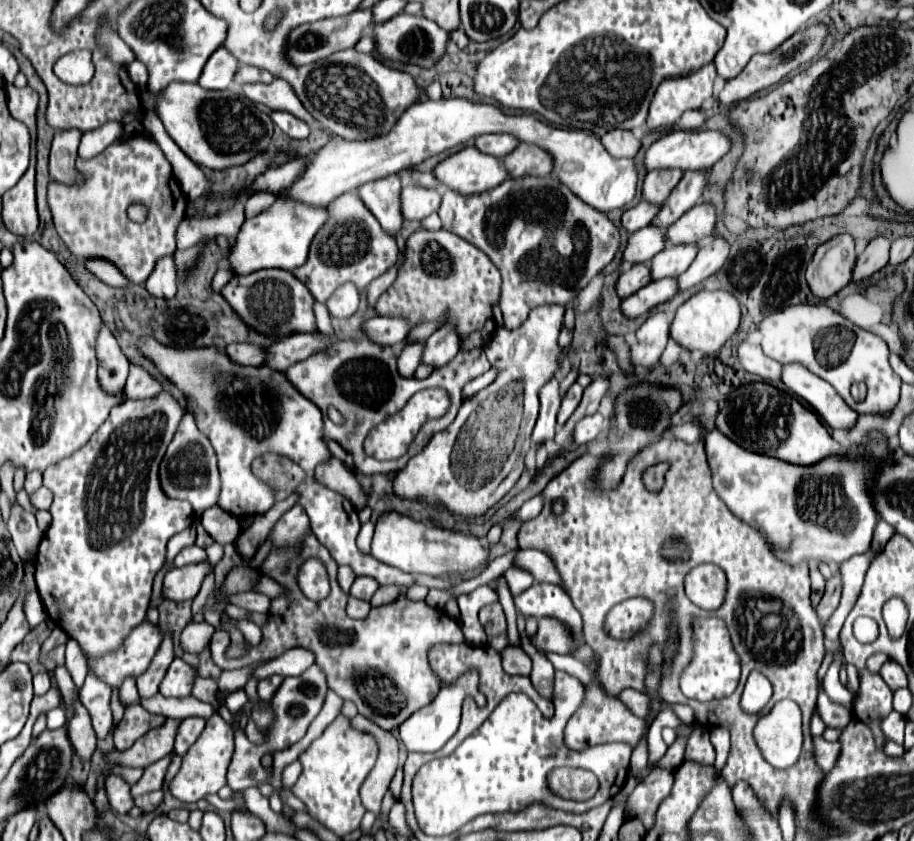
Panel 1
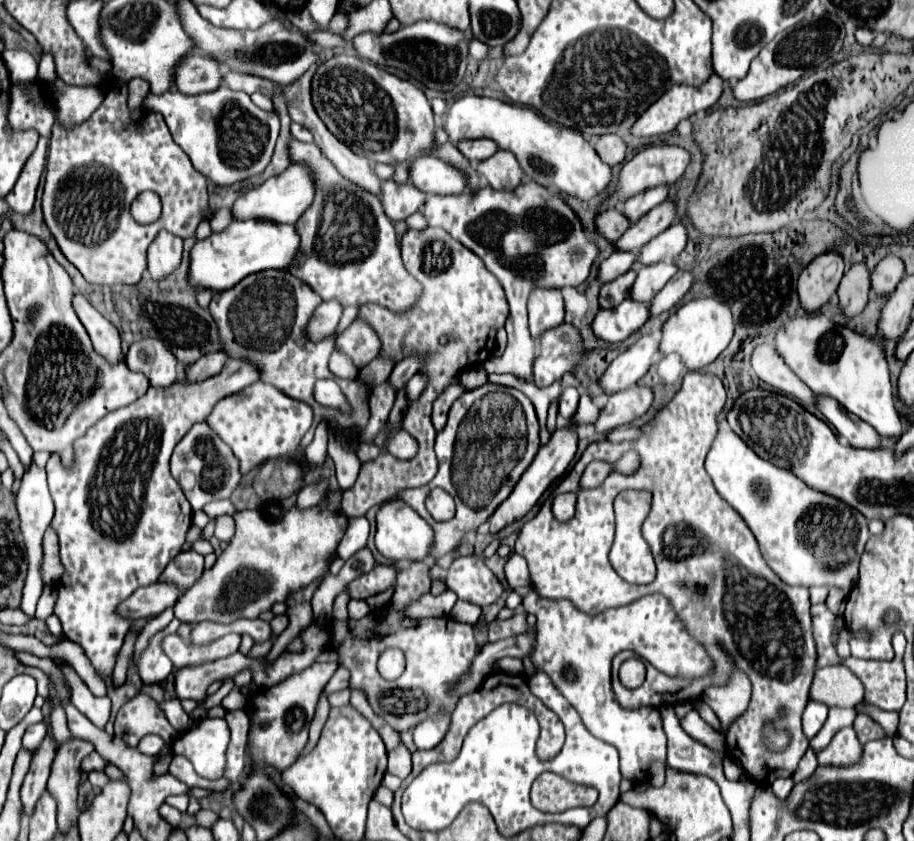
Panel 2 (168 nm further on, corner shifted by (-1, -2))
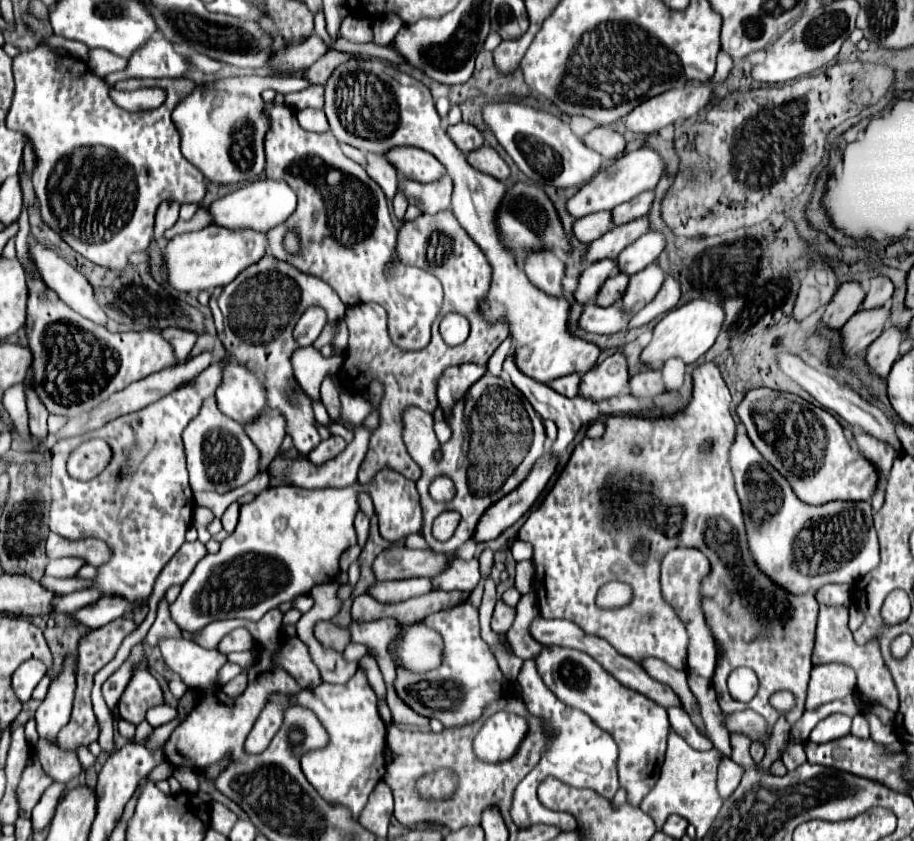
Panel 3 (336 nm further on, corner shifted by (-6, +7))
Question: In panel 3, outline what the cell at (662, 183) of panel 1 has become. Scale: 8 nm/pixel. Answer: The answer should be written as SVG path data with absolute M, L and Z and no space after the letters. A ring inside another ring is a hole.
M646 191L646 193L622 203L622 205L614 207L612 209L612 225L624 225L624 223L630 223L634 219L644 217L650 211L652 199L654 199L654 193Z

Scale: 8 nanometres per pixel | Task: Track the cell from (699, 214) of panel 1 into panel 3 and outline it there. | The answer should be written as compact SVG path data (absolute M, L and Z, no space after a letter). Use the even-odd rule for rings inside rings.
M652 231L644 233L618 255L616 259L618 271L628 277L642 271L644 267L652 265L658 259L658 255L664 251L664 245L666 241L660 233L652 233Z

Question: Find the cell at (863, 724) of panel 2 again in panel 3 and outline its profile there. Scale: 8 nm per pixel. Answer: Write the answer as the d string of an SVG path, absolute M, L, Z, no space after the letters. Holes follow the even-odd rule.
M856 715L854 717L854 723L852 723L852 735L856 735L858 739L868 739L870 737L870 731L868 731L868 723L862 715Z

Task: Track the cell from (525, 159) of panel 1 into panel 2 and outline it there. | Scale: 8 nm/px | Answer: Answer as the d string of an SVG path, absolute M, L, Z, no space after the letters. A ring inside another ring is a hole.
M499 150L491 158L483 160L477 166L477 170L497 190L517 188L525 178L525 172L523 172L521 164L517 162L517 156L513 152L507 152L507 150Z

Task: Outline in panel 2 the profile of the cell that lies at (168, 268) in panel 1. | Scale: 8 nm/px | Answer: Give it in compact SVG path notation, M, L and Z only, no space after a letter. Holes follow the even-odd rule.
M161 232L161 236L153 240L147 252L151 278L163 280L171 276L181 264L181 254L183 254L183 240L177 240L177 236L169 236L169 232Z

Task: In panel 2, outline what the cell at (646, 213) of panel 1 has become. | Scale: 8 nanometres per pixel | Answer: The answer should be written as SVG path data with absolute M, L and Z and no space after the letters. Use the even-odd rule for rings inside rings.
M611 208L611 210L605 210L605 212L601 212L601 214L597 216L597 228L599 228L599 232L601 232L607 240L611 240L611 242L619 240L629 226L631 226L631 222L629 222L629 218L621 212L621 208Z

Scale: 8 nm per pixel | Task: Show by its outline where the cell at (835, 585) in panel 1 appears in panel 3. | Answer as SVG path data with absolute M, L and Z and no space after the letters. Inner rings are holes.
M820 607L818 629L816 629L816 647L812 653L812 663L844 663L856 673L856 693L864 699L870 699L890 711L898 711L898 691L894 687L892 675L884 665L880 647L860 647L856 645L852 631L848 629L848 609L846 607Z

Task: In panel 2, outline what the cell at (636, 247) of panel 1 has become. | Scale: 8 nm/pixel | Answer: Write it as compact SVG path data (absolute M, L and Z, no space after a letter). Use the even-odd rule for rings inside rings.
M613 252L607 260L601 262L601 268L599 268L599 280L601 282L611 282L615 280L617 276L625 274L627 270L631 270L637 262L637 252Z

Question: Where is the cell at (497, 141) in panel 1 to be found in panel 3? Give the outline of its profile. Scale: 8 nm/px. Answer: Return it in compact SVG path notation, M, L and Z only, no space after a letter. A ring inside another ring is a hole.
M464 121L458 123L458 125L446 127L446 133L454 141L454 145L460 151L464 151L464 153L470 153L470 151L474 151L474 149L478 149L478 147L484 145L484 137L480 135L480 131L474 125L464 123Z

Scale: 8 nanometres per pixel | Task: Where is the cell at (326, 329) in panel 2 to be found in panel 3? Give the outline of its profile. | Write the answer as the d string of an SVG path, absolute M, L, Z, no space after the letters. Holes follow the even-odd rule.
M310 307L294 327L294 339L300 347L308 347L322 333L326 325L326 313L320 307Z

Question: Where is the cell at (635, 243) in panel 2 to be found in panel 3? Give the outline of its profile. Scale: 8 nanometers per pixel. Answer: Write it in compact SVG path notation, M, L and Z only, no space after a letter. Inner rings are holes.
M646 217L632 221L632 223L626 223L622 227L612 227L608 233L604 233L604 237L600 237L588 245L584 261L596 263L602 259L616 259L624 247L634 243L646 231L648 231Z

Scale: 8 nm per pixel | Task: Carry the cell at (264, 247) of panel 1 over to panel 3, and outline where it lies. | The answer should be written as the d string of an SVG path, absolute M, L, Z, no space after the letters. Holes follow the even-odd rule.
M210 225L196 233L176 235L162 251L166 279L176 291L212 291L214 287L228 285L250 263L256 263L266 253L266 249L266 233L258 235L256 231L226 231Z

